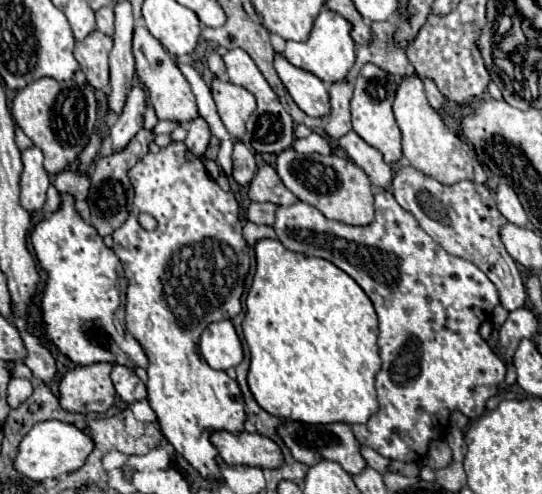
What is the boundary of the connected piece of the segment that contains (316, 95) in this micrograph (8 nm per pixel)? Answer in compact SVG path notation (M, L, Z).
M274 54L274 68L294 98L294 102L308 114L308 116L326 116L330 112L330 98L324 82L314 76L312 72L306 72L302 68L292 66L282 54Z

